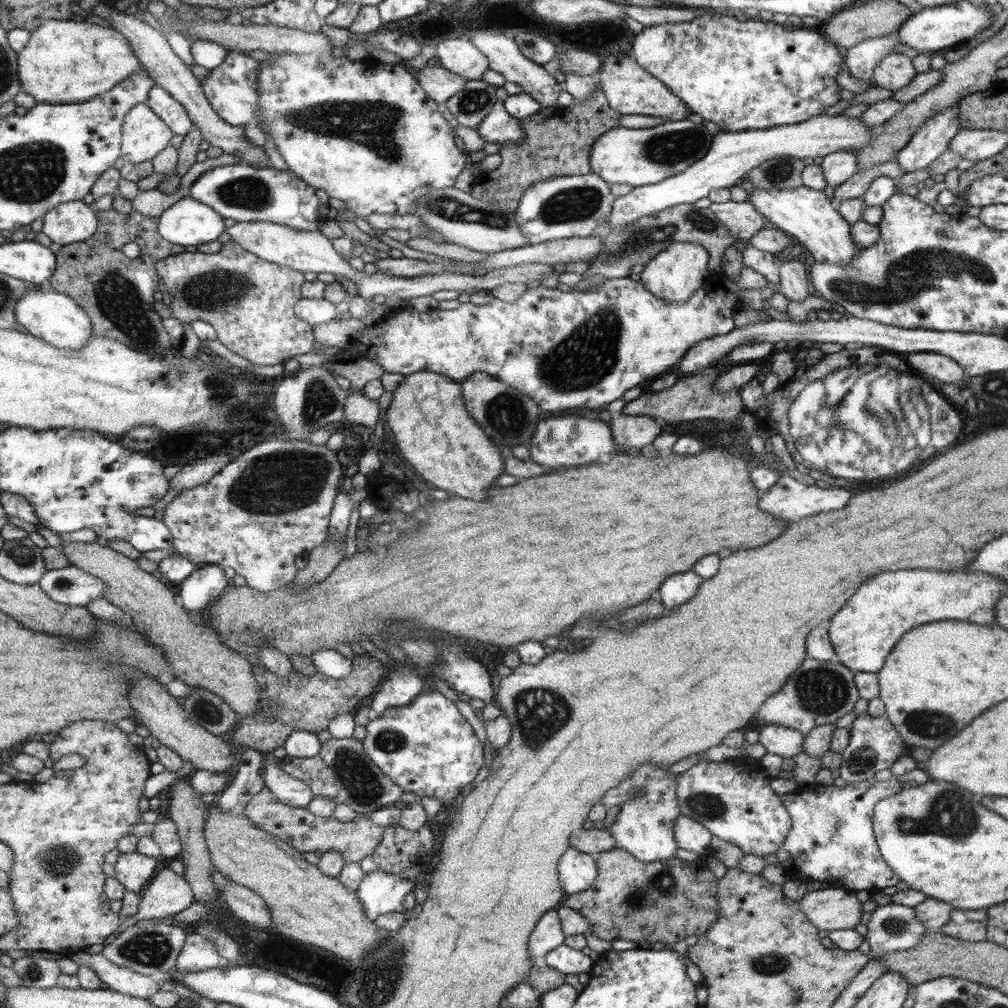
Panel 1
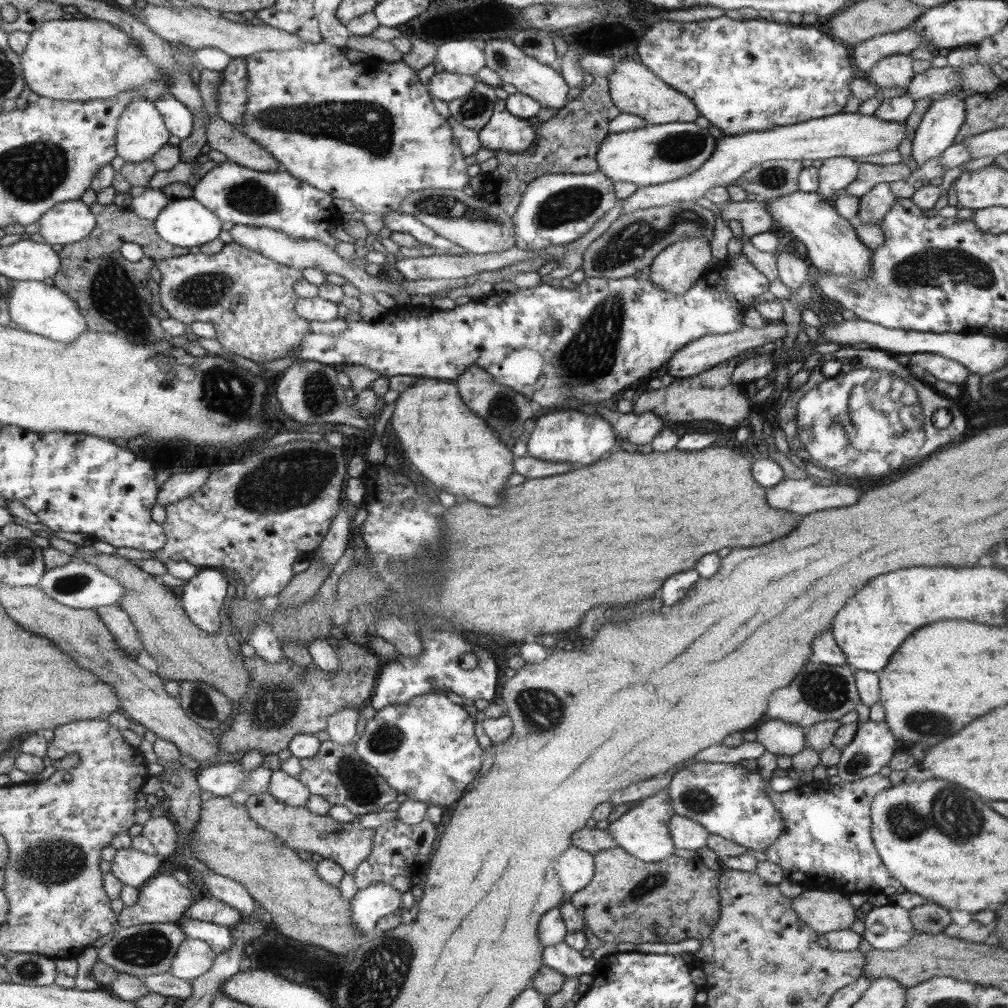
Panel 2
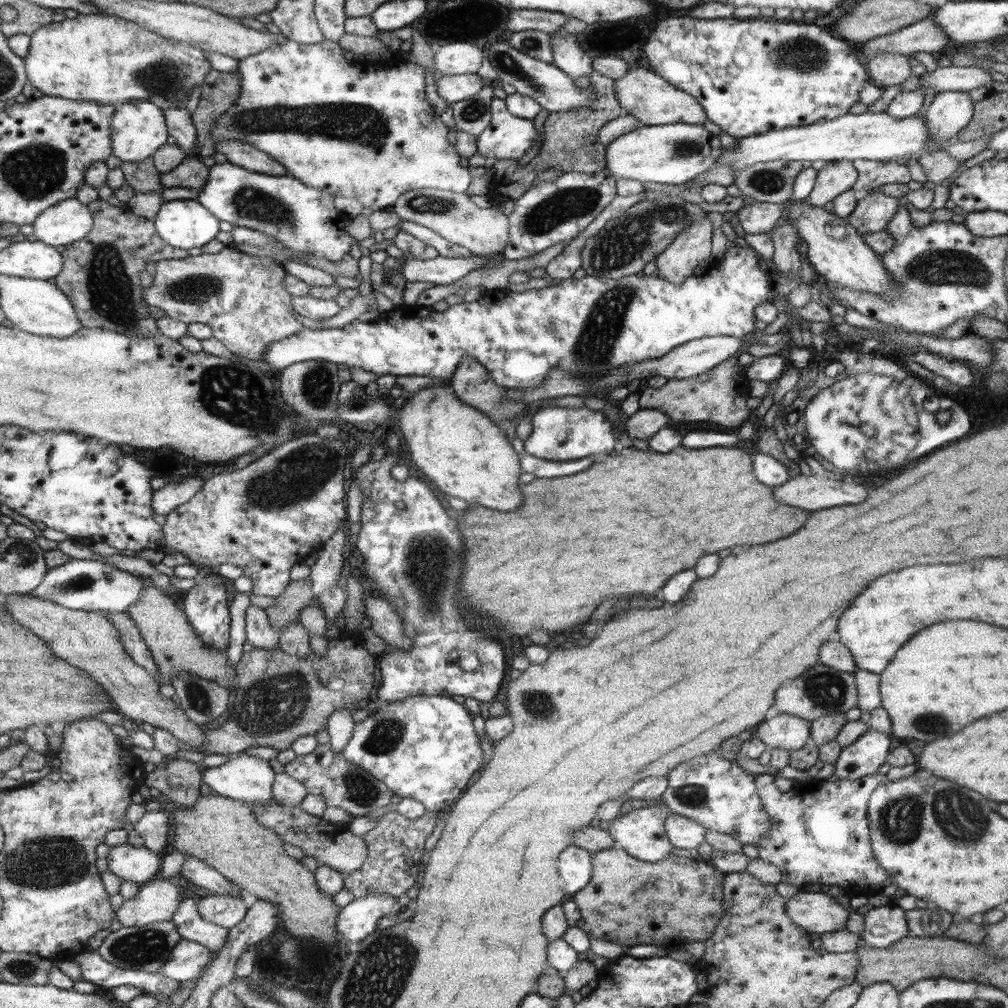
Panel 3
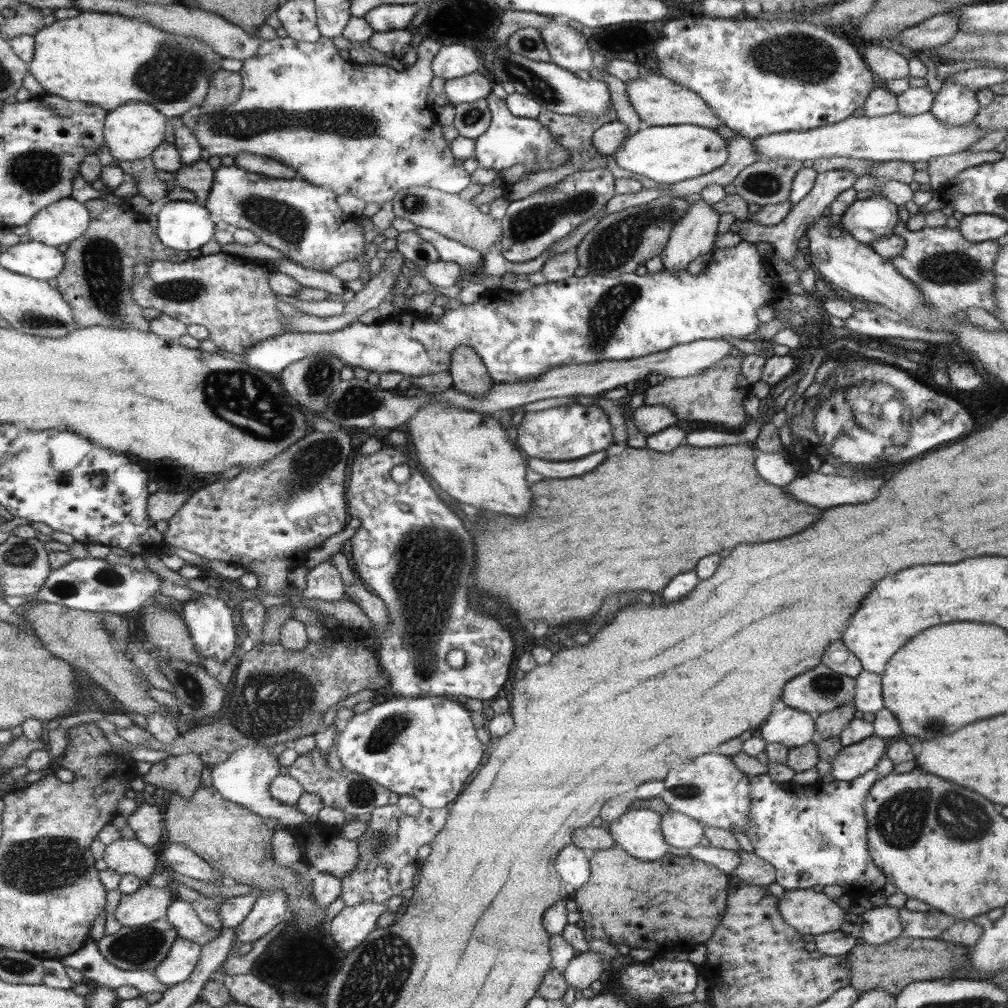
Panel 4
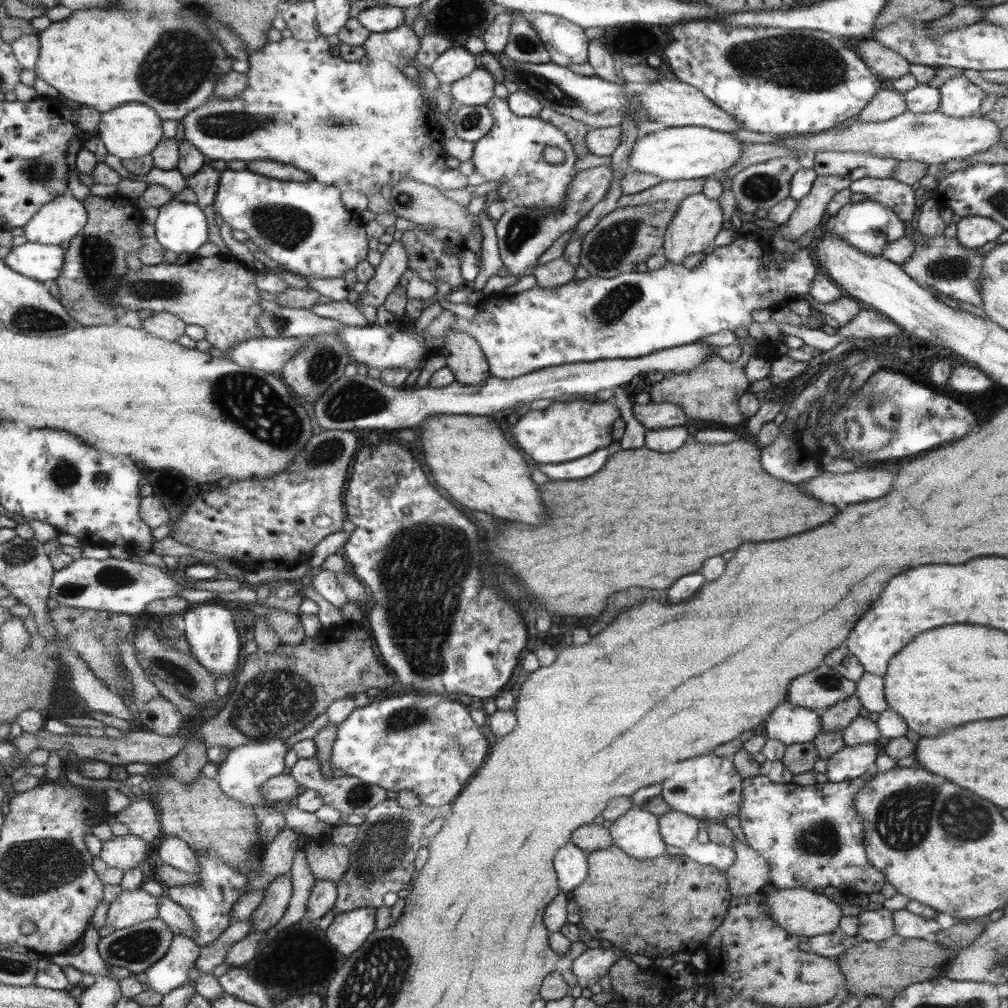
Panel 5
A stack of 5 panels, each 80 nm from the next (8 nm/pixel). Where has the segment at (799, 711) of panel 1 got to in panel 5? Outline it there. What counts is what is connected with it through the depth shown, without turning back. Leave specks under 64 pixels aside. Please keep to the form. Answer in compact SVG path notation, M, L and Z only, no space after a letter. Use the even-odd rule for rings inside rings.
M825 663L798 676L788 686L787 701L808 711L822 712L856 693L856 683L843 678Z

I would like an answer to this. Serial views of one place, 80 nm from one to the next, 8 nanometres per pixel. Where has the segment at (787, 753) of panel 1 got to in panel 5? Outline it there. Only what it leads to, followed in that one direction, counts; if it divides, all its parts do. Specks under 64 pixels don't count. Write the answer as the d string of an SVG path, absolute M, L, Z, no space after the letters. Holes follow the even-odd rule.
M784 701L782 706L770 713L770 718L766 721L766 736L784 745L813 742L822 730L819 715L820 712L808 711Z

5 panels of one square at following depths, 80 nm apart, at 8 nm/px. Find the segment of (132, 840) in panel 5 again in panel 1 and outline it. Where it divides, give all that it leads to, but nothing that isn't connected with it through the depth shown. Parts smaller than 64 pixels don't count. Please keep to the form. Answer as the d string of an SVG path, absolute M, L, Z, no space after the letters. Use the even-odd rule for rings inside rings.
M131 852L130 854L121 854L114 865L114 878L119 880L125 890L131 890L136 894L141 894L142 888L150 882L152 878L152 870L156 872L158 860L156 858L148 858L139 852Z

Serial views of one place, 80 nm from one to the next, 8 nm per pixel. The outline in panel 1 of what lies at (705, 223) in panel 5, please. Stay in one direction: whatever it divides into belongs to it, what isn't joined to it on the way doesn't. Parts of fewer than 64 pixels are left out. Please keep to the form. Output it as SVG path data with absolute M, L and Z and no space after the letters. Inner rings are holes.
M678 242L673 243L666 251L660 252L652 261L644 265L644 270L636 278L654 296L665 302L686 302L698 291L708 276L706 264L710 264L711 256L704 246Z

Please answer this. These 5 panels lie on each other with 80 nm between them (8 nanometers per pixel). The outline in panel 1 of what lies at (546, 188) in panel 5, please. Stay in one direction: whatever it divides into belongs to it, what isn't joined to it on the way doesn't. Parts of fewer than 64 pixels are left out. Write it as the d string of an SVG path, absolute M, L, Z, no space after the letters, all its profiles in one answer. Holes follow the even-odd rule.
M499 100L478 125L477 131L486 142L493 142L501 146L504 143L521 144L525 137L519 119L510 116L504 108L503 101Z

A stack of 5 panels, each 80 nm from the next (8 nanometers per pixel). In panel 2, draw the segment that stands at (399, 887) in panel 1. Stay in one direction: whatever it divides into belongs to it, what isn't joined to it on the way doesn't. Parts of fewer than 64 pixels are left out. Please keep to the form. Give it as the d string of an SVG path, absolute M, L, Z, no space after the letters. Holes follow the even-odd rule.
M383 882L359 890L350 901L351 919L356 930L362 936L373 934L380 919L403 910L400 896L401 892L392 884Z

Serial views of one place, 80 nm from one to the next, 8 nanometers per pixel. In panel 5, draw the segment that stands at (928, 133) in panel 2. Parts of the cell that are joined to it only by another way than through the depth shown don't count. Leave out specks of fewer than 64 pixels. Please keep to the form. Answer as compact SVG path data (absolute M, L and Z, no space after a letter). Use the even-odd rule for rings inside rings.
M964 75L954 77L939 86L940 104L938 112L952 118L979 116L980 104L988 95Z

